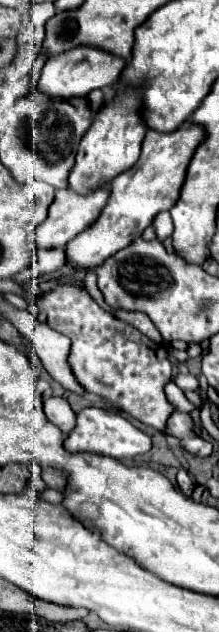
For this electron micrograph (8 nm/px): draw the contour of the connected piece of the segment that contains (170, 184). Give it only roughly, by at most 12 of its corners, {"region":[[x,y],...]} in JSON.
{"region":[[203,128],[149,130],[99,218],[65,244],[95,270],[177,202]]}

